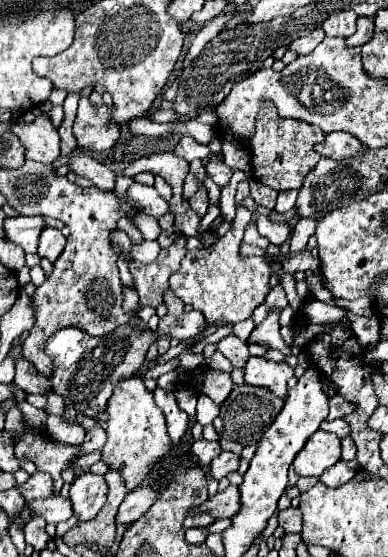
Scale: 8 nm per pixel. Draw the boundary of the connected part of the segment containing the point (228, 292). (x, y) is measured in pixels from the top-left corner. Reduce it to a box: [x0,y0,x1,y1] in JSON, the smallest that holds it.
[169,180,271,324]

